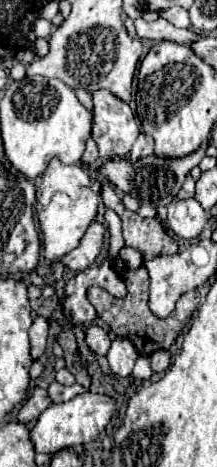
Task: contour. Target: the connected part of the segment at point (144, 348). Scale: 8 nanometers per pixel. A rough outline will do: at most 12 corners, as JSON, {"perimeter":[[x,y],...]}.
{"perimeter":[[144,266],[126,270],[124,298],[90,288],[98,316],[138,354],[168,350],[200,302],[186,292],[168,318],[148,308]]}

